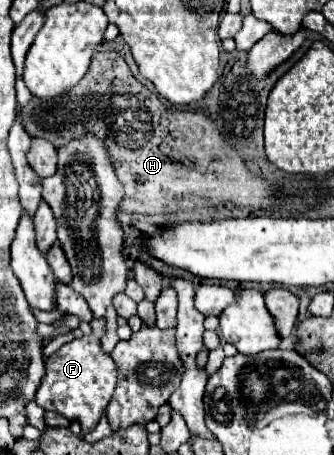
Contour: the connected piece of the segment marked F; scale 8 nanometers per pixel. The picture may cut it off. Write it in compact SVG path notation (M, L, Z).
M93 320L91 336L77 338L71 344L63 344L53 356L49 356L45 362L47 376L43 378L43 382L35 394L35 402L43 410L55 410L69 420L79 420L83 434L91 432L97 426L103 410L107 408L107 404L111 400L115 384L117 384L117 370L113 366L113 360L109 354L105 354L101 350L101 344L99 344L103 326L105 326L105 322Z

